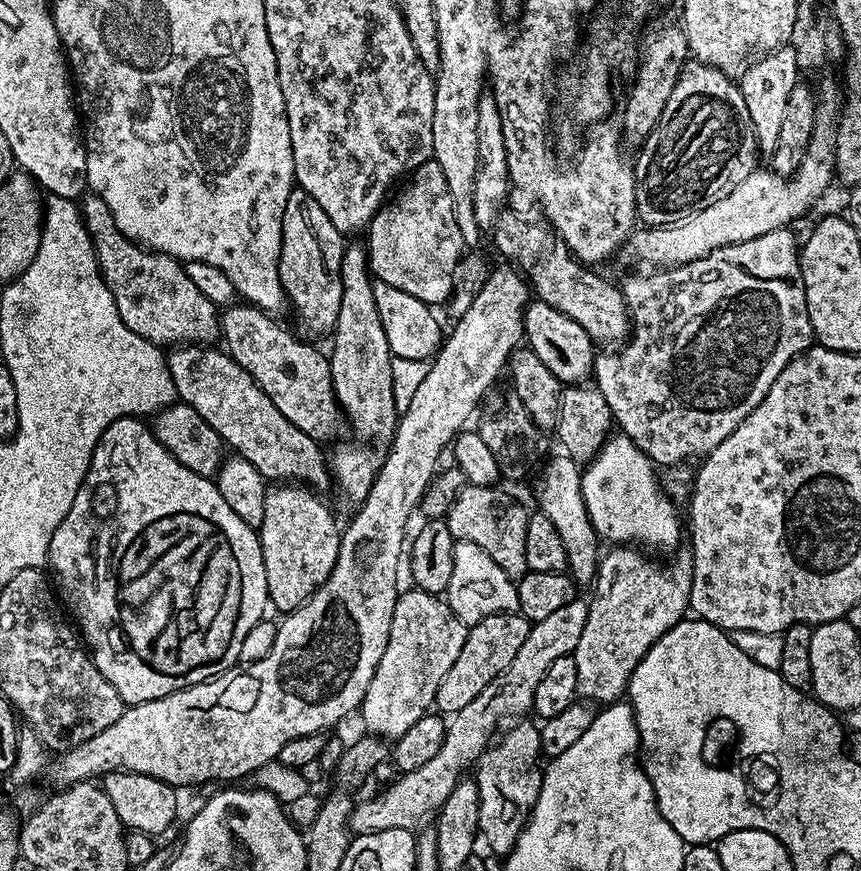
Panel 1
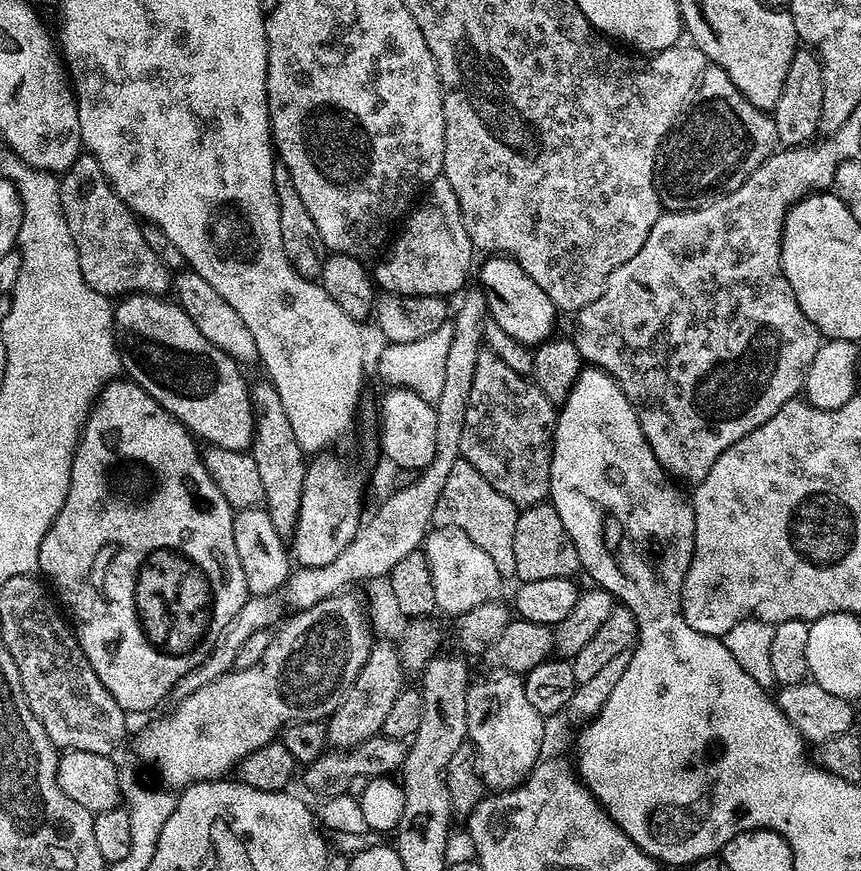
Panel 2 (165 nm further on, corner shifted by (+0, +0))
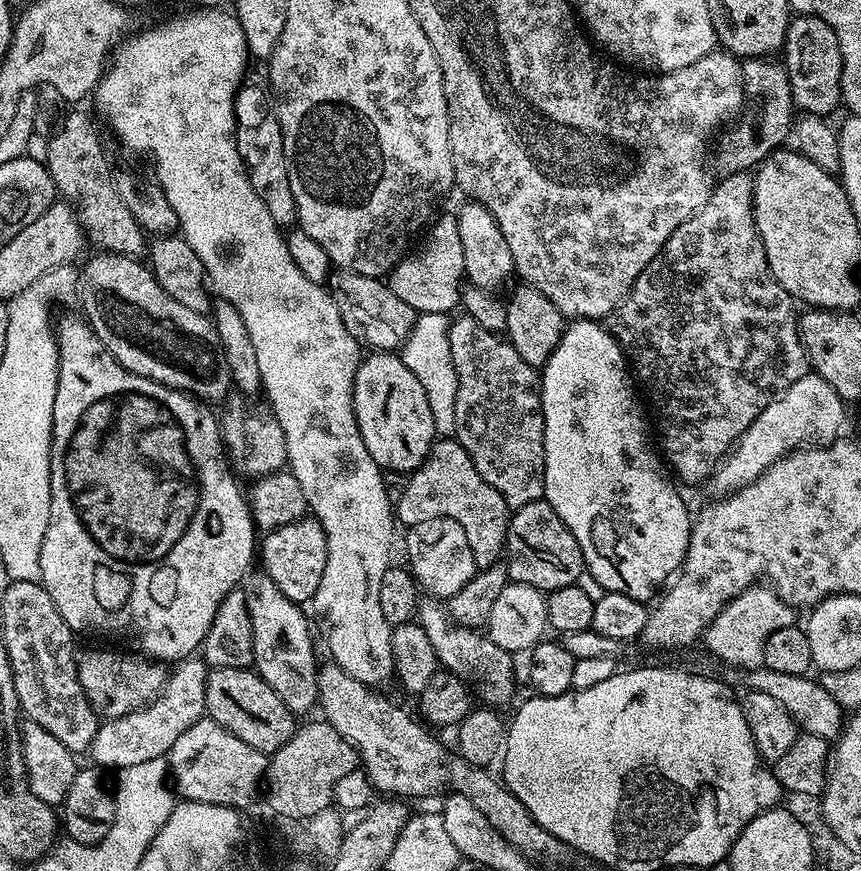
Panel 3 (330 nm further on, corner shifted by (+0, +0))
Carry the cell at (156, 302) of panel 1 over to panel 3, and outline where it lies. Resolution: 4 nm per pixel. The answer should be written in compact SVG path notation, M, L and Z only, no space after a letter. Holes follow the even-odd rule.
M72 112L68 117L65 118L64 121L60 124L60 129L57 130L56 133L53 134L52 137L48 140L48 149L42 153L42 159L45 164L48 166L48 173L50 174L50 178L54 182L54 186L56 187L57 193L67 203L71 204L73 208L76 209L76 217L78 218L78 222L80 223L81 228L84 229L84 234L89 245L92 244L93 249L99 250L100 252L113 252L114 254L118 254L119 256L134 256L137 258L143 257L146 252L146 233L140 229L138 226L138 222L134 222L134 214L130 214L130 210L126 210L126 202L122 202L122 198L118 198L118 190L116 189L117 181L114 179L114 172L112 176L112 168L108 165L108 156L104 153L104 148L100 145L100 136L96 133L96 124L97 121L87 116L84 112Z

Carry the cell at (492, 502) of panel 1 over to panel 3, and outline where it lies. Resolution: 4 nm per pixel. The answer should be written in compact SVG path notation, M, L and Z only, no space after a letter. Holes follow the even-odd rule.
M440 438L435 441L428 455L422 462L420 468L407 477L404 489L400 492L400 500L395 501L394 516L397 521L400 520L404 526L411 526L418 522L430 522L430 518L454 518L462 530L466 530L466 538L470 541L470 550L474 550L474 562L477 569L489 568L495 564L501 563L502 553L505 551L508 543L508 521L510 519L510 509L508 503L502 498L482 474L474 466L470 454L454 438Z

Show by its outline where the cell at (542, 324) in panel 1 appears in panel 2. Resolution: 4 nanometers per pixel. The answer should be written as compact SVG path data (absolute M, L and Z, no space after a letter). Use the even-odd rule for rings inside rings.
M492 254L480 268L480 282L485 298L488 299L488 315L491 323L502 326L510 338L518 338L518 342L535 346L544 343L553 335L556 328L558 309L546 293L538 287L538 282L518 266L512 257L503 254Z

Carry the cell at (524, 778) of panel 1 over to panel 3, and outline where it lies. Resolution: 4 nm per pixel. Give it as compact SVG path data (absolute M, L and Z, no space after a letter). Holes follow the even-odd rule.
M435 598L421 599L414 616L430 638L439 663L459 680L471 685L475 695L479 699L480 696L484 699L481 701L485 705L501 706L500 704L511 702L512 691L516 688L516 668L512 665L513 653L502 650L502 646L495 644L483 631L459 627L448 615L447 607Z

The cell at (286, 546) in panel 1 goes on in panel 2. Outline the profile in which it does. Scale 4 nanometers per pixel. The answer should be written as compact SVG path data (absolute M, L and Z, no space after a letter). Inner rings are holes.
M261 378L257 384L251 385L252 413L256 415L256 429L252 435L251 453L254 466L258 466L258 475L264 491L263 507L270 514L270 522L274 522L274 530L282 537L291 537L298 522L298 506L302 506L302 482L306 478L306 454L302 446L298 446L298 438L294 438L294 429L290 426L290 418L286 418L286 409L282 406L282 398L278 398L278 390L271 380Z

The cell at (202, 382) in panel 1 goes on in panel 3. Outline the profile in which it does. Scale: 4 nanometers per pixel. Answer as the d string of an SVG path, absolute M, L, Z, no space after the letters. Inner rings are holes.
M113 252L92 255L96 256L90 257L85 262L84 269L79 269L78 272L79 311L86 323L92 327L92 333L104 343L106 350L110 350L112 357L126 370L142 378L150 378L167 388L187 392L201 402L220 399L223 401L232 388L232 379L226 366L222 342L218 342L218 334L211 319L205 313L182 306L178 298L166 294L166 290L158 286L151 267L137 257L119 256Z

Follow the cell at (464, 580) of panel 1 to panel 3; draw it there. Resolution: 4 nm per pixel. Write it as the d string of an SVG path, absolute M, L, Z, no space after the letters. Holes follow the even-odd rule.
M430 518L430 522L411 525L407 532L408 537L404 540L408 547L407 567L417 585L429 597L447 601L448 597L458 594L458 590L462 590L470 578L476 576L478 569L474 562L474 550L470 550L466 530L462 530L454 518Z

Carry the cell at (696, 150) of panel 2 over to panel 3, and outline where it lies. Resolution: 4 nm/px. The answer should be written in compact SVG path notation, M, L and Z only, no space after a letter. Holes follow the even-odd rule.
M749 56L740 60L744 99L747 104L748 124L737 123L733 132L723 133L724 141L716 152L716 164L721 173L748 172L755 169L760 161L777 151L784 139L794 132L794 105L790 78L779 59L766 56ZM752 107L752 109L750 109ZM740 124L740 125L739 125ZM728 132L728 133L727 133Z

